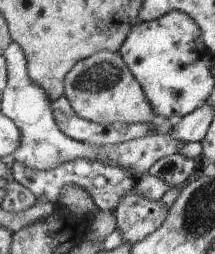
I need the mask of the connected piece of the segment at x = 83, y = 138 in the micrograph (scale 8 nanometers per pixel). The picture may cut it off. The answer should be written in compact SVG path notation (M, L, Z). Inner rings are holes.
M65 96L52 102L52 108L57 125L65 132L67 137L71 137L71 139L80 142L100 146L120 144L128 141L135 141L135 139L143 139L144 137L153 134L155 123L159 123L159 120L156 120L156 122L152 123L99 125L99 123L93 123L93 121L87 121L87 119L79 117L79 114L75 113L74 106L71 105L71 102Z

